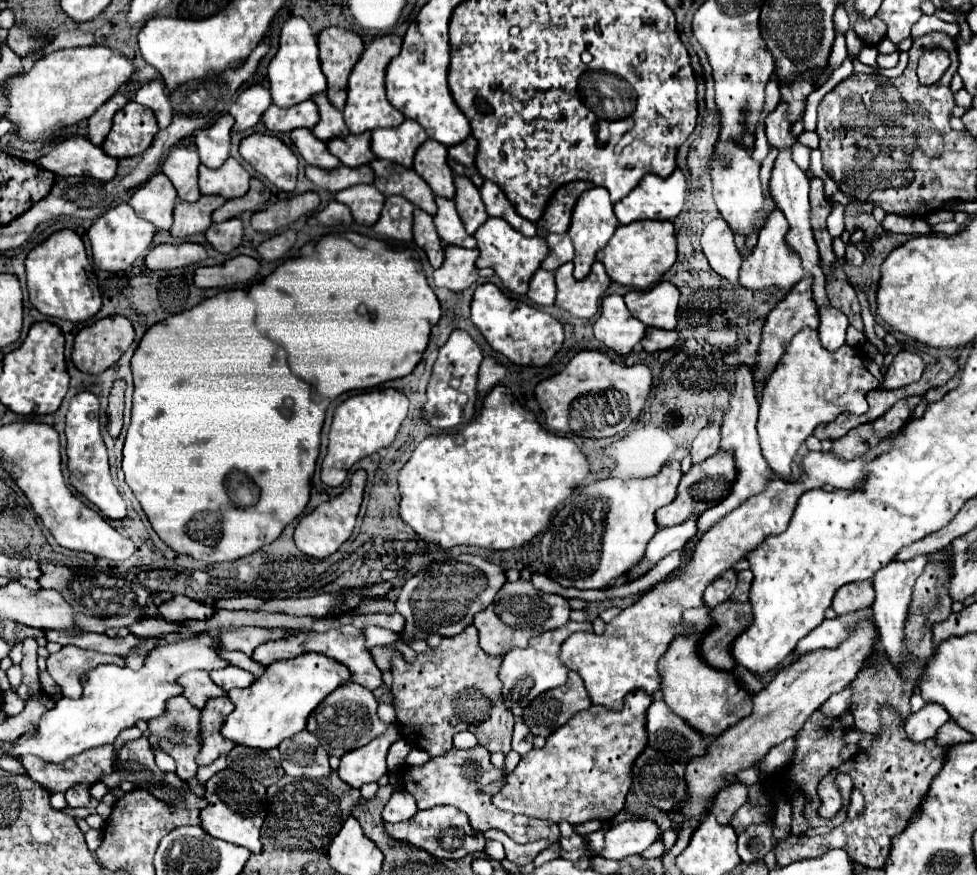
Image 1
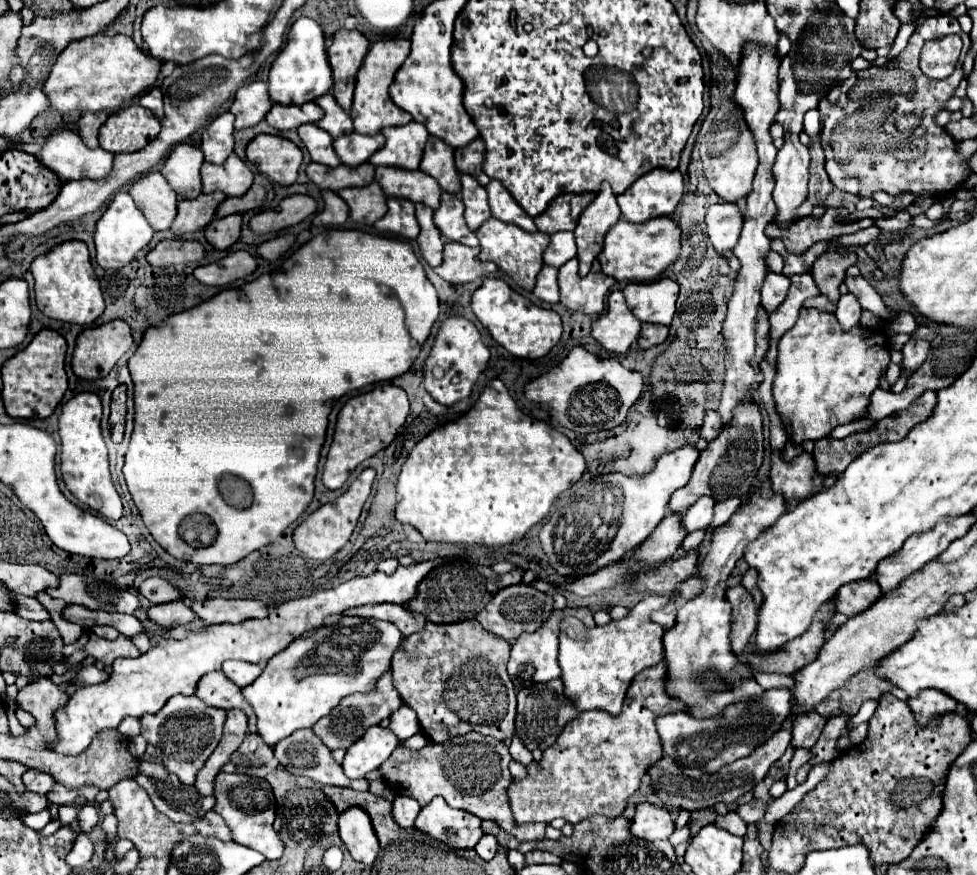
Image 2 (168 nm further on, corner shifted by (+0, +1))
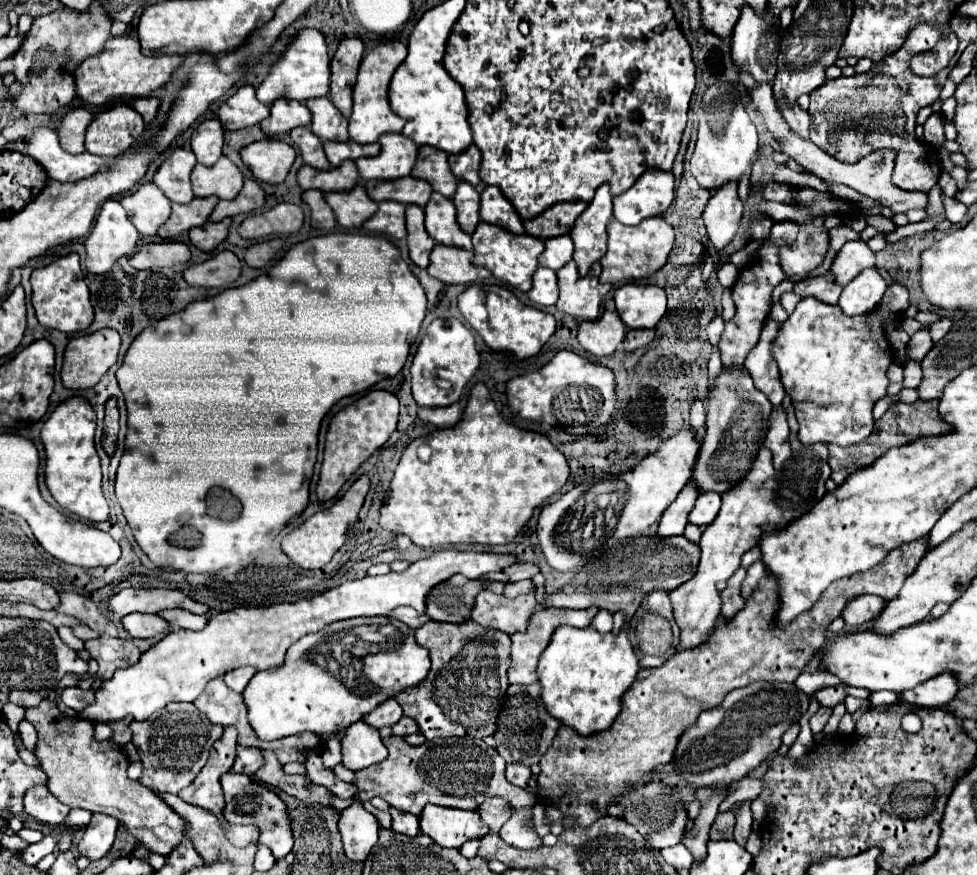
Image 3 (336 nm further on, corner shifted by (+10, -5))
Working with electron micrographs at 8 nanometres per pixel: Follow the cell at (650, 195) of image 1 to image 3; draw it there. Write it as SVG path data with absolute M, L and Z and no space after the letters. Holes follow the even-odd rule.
M648 169L622 195L614 197L614 217L624 225L638 225L642 219L662 215L674 199L674 175Z

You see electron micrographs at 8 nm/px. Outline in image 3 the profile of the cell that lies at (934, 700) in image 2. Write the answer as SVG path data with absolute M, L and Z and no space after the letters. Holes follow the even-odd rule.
M944 671L942 675L928 679L928 683L920 683L912 691L904 691L900 701L906 701L918 707L942 707L954 699L958 689L960 685L956 675L952 675L952 671Z

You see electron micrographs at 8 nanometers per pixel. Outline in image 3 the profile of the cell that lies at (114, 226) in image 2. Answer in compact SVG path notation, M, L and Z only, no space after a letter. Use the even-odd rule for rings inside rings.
M108 199L84 241L86 269L90 273L108 273L120 257L134 253L138 237L120 201Z

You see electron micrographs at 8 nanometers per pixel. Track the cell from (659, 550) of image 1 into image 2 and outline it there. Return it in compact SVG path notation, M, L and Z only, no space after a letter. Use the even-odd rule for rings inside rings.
M702 497L700 501L696 501L682 517L682 529L686 533L708 529L710 521L712 521L712 507L714 507L712 497Z

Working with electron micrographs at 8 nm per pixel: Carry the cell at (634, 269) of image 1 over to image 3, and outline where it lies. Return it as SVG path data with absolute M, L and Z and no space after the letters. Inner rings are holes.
M662 217L644 219L644 223L638 225L622 225L620 221L612 219L608 223L608 251L600 261L602 263L600 281L620 285L626 281L648 279L666 263L672 247L674 247L674 229Z

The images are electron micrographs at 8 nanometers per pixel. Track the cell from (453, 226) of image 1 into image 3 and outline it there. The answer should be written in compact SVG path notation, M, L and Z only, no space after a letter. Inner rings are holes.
M432 193L430 201L424 207L424 213L426 213L426 219L424 219L426 231L436 243L472 249L470 235L466 235L456 221L456 207L452 199L440 193Z

